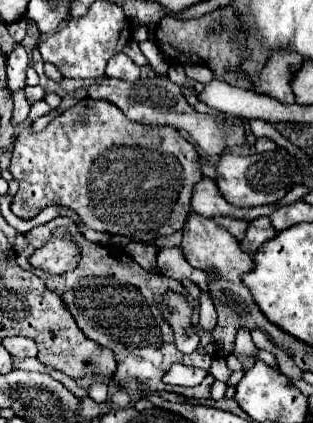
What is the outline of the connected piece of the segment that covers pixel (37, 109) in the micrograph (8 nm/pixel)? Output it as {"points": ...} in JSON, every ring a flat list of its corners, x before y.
{"points":[[39,100,39,102,35,102,35,104,31,104,31,112,29,112,29,116,27,116,27,120,29,122,35,122,39,116,43,116,43,114,47,114,51,108,49,108,49,104,45,102,45,100]]}

